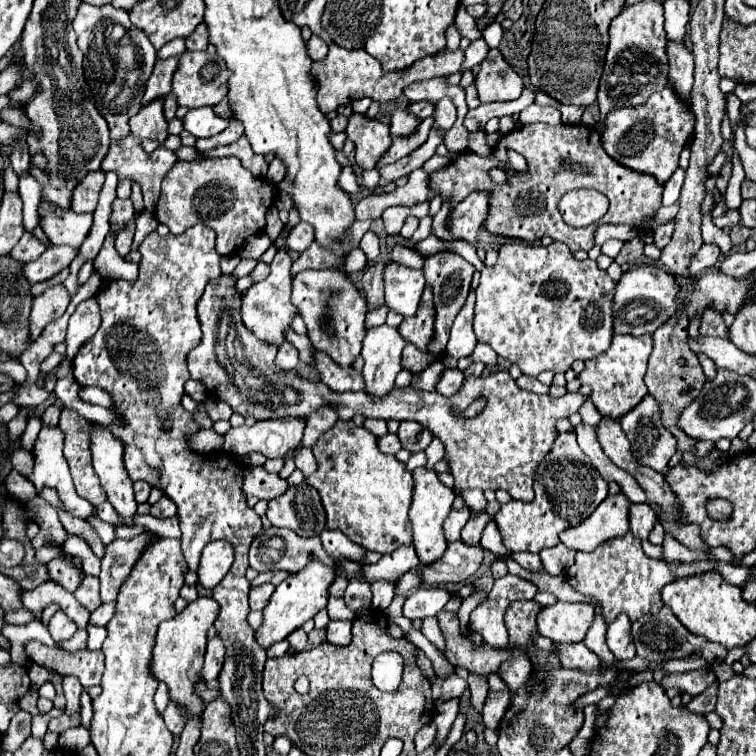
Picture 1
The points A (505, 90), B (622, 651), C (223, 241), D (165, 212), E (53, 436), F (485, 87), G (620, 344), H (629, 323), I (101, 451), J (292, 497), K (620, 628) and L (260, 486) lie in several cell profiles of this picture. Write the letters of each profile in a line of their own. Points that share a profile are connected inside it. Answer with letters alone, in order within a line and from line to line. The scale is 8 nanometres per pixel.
A F
B K
C D
E
G
H
I
J
L

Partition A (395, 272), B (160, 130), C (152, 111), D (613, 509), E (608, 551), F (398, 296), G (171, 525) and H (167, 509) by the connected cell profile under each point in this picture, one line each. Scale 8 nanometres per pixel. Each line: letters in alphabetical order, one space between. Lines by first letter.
A F
B C
D
E
G
H

